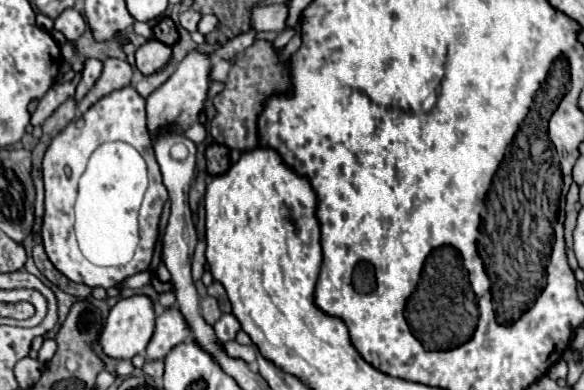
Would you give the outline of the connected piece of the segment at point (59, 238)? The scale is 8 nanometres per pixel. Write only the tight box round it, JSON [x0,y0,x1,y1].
[43,87,169,287]

